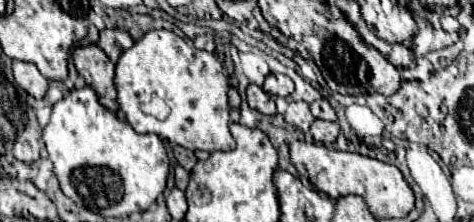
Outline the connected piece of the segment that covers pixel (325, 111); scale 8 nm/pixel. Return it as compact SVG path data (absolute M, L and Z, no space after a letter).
M319 99L311 105L311 113L317 117L317 119L323 119L323 121L337 121L337 115L333 111L333 107L329 105L327 99Z

